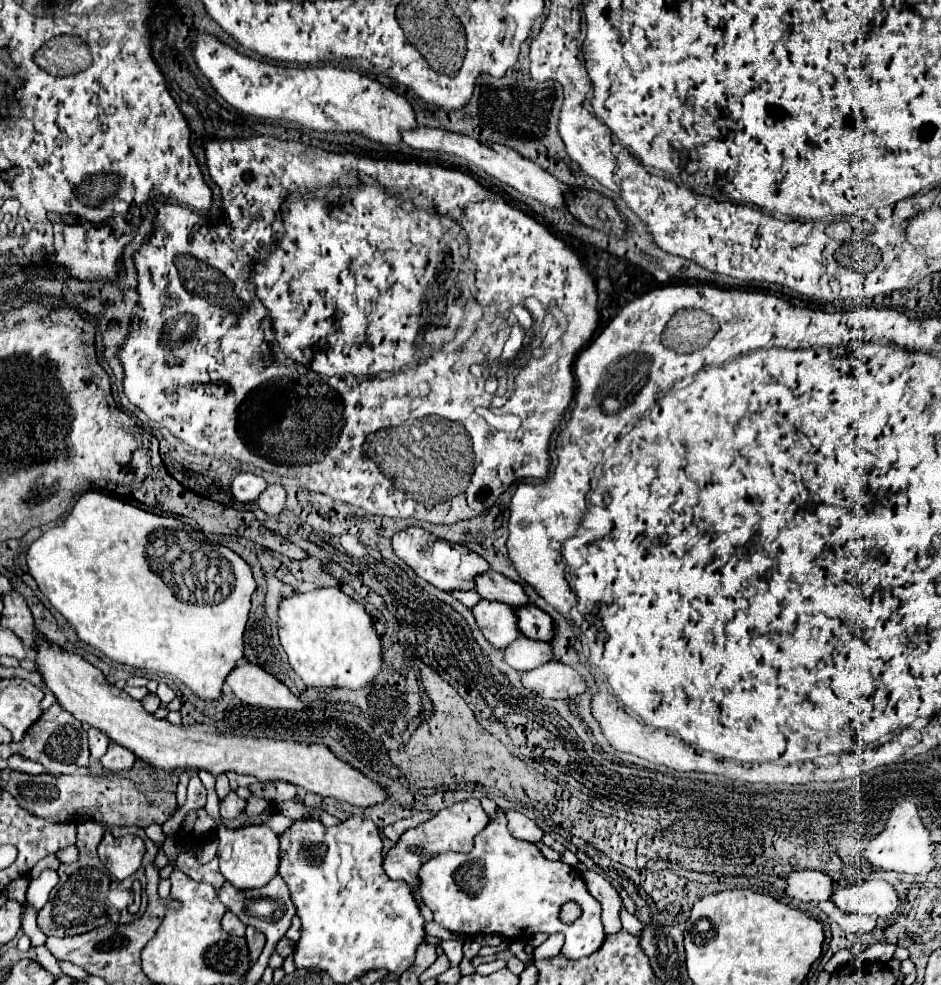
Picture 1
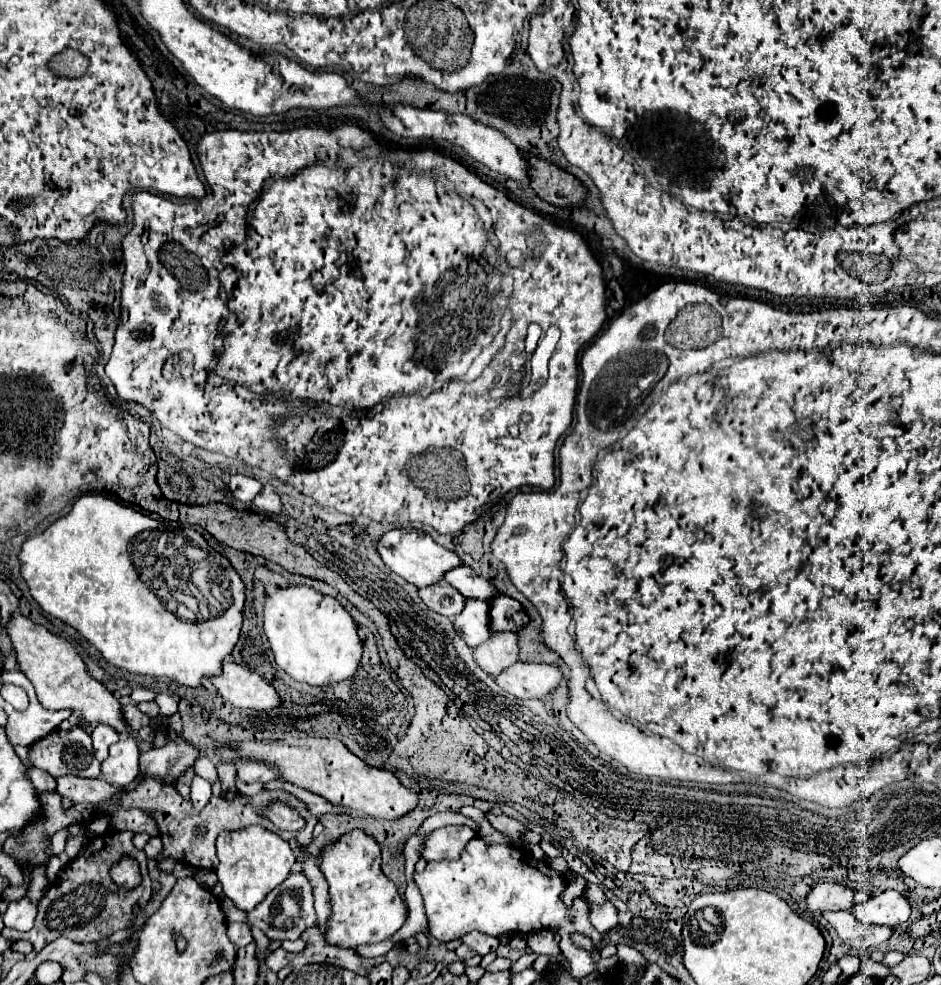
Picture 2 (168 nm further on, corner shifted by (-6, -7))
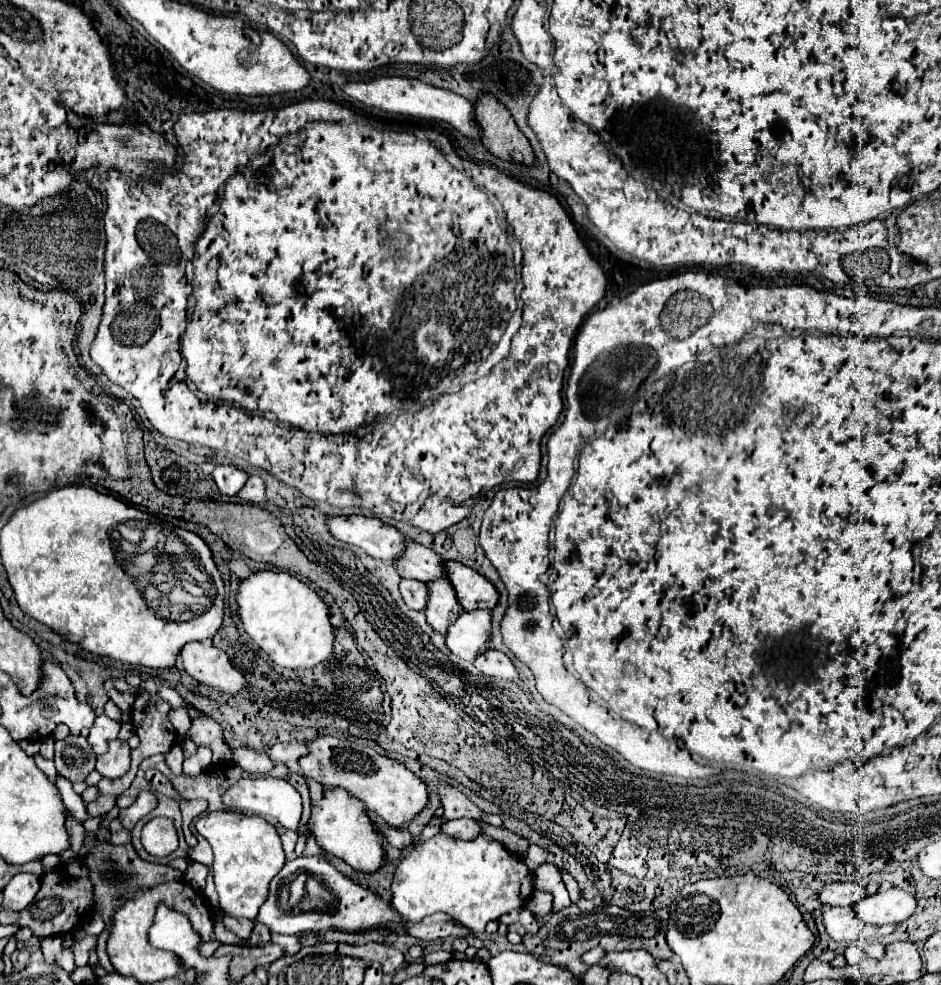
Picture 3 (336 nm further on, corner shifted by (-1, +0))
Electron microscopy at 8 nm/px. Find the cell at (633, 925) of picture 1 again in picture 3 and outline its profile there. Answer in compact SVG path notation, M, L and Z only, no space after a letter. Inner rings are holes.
M560 869L560 873L562 873L562 879L564 879L564 885L566 885L568 893L570 893L570 899L572 899L574 903L578 903L578 901L582 899L582 889L580 889L578 881L576 881L576 879L572 879L572 875L570 875L568 871L564 871L564 869Z

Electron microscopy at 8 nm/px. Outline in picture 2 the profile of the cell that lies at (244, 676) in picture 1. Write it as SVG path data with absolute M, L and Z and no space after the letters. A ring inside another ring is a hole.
M229 656L221 664L221 674L209 680L217 692L237 708L269 710L279 706L279 694L259 674L235 664Z

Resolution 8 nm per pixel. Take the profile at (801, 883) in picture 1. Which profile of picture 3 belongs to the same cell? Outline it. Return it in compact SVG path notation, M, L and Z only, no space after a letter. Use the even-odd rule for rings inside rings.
M828 883L820 891L820 903L850 907L866 897L866 887L858 883Z

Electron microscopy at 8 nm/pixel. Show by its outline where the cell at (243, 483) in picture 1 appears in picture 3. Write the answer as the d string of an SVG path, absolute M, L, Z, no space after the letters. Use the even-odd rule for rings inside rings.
M218 465L214 469L214 481L220 489L222 495L236 495L244 483L248 481L248 473L238 469L238 467L230 467L230 465Z

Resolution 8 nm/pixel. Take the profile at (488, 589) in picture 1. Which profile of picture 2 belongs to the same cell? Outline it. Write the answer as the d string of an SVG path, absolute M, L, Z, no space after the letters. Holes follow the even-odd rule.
M469 566L453 568L451 572L447 572L447 576L443 576L443 580L445 580L449 586L453 586L459 594L463 594L465 598L491 600L493 596L499 594L493 584L489 584L485 578L477 576Z

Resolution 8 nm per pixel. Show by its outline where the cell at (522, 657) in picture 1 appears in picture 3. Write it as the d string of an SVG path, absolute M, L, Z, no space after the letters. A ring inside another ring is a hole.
M464 611L462 617L458 617L458 621L448 629L446 645L456 657L474 663L478 655L492 649L490 637L492 637L490 611L480 611L480 613Z

